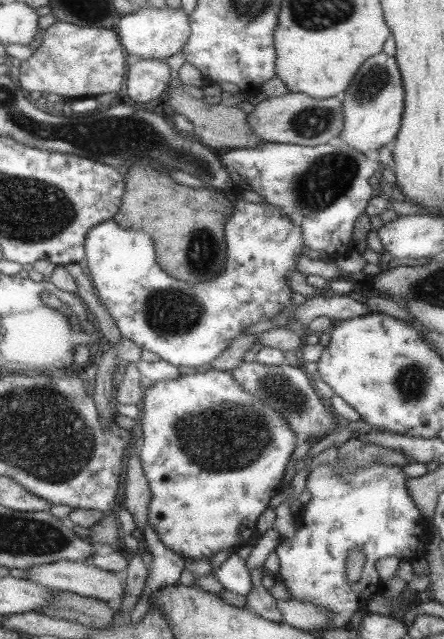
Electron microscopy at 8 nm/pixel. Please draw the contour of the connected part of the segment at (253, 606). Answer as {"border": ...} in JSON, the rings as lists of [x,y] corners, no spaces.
{"border":[[[263,565],[252,570],[251,579],[254,587],[246,596],[248,609],[267,620],[282,623],[284,618],[282,618],[282,612],[278,609],[277,599],[262,585],[262,577],[264,577]]]}

